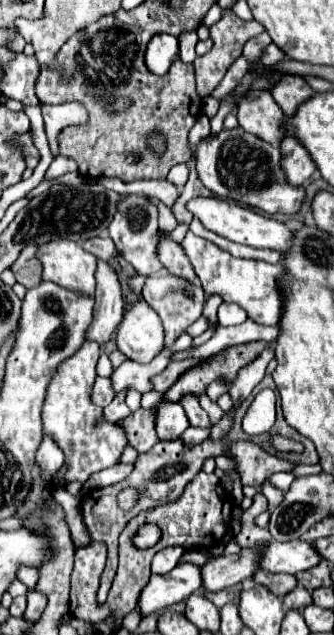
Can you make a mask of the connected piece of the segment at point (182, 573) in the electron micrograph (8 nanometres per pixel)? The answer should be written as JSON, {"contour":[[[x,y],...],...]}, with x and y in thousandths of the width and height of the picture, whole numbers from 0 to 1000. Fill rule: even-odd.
{"contour":[[[542,887],[506,902],[488,906],[452,906],[446,918],[428,924],[416,937],[416,962],[428,972],[440,972],[458,962],[494,959],[518,950],[536,950],[560,943],[578,931],[602,924],[602,906],[596,893],[572,887]]]}

